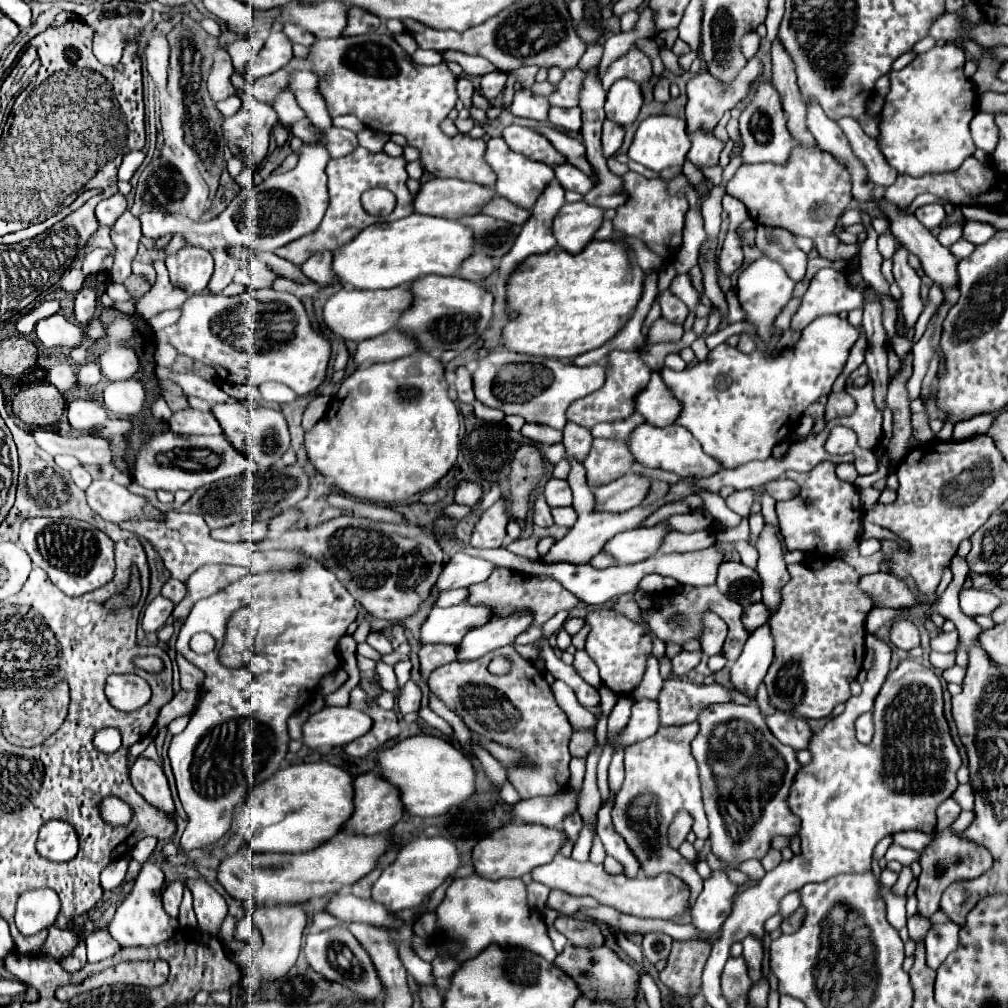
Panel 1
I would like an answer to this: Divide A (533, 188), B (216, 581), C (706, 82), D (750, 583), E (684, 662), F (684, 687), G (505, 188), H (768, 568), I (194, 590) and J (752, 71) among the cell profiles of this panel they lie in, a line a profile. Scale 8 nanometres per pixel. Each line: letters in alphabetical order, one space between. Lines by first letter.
A G
B I
C J
D
E
F
H

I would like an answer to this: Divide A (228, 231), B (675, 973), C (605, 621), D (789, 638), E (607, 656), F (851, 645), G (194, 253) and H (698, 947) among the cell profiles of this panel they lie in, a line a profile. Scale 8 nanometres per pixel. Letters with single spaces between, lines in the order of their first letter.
A
B H
C E
D F
G

